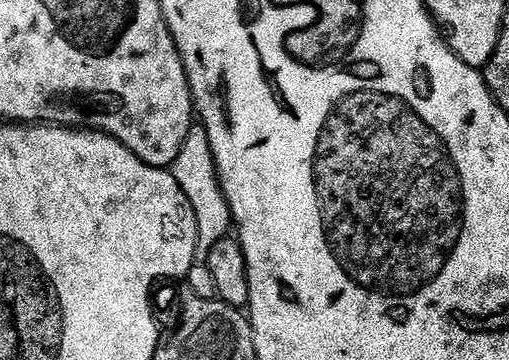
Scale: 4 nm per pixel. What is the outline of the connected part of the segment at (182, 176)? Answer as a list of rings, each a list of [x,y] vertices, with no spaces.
[[[194,125],[187,133],[186,141],[182,145],[178,157],[170,166],[170,172],[176,178],[182,191],[185,191],[191,206],[194,207],[195,221],[198,223],[199,229],[199,241],[196,244],[197,262],[207,262],[209,251],[214,247],[214,243],[218,243],[218,239],[227,236],[231,232],[233,224],[229,201],[221,189],[220,176],[217,175],[213,148],[203,126]]]

